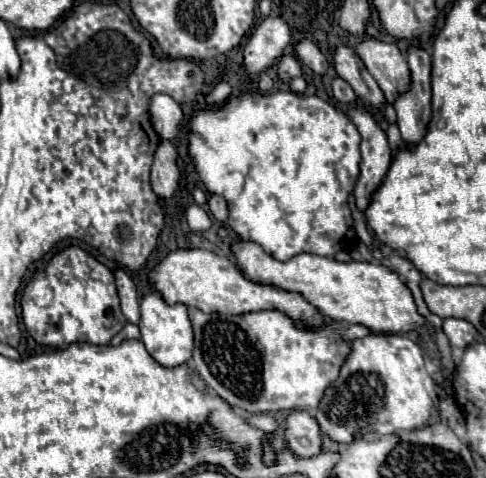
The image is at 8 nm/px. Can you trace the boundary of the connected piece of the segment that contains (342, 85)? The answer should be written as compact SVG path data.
M334 76L332 78L332 88L334 88L336 100L340 100L340 102L352 102L356 98L352 86L346 80L342 80L340 76Z

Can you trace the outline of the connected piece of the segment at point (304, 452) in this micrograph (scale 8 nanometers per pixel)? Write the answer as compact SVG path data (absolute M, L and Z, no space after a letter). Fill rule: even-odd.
M294 410L282 424L282 436L288 448L300 458L312 458L320 454L322 436L316 418L306 410Z

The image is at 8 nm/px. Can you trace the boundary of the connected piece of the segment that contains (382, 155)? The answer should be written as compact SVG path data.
M348 108L348 118L356 124L362 144L362 162L360 162L360 178L356 182L356 206L364 210L370 202L370 194L378 188L382 178L386 176L386 170L392 162L392 150L388 144L386 132L378 126L374 116L366 108Z

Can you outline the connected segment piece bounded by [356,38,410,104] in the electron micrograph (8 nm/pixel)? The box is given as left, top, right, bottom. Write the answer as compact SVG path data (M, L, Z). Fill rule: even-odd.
M364 38L356 44L356 54L362 58L390 104L410 86L410 70L396 44Z

